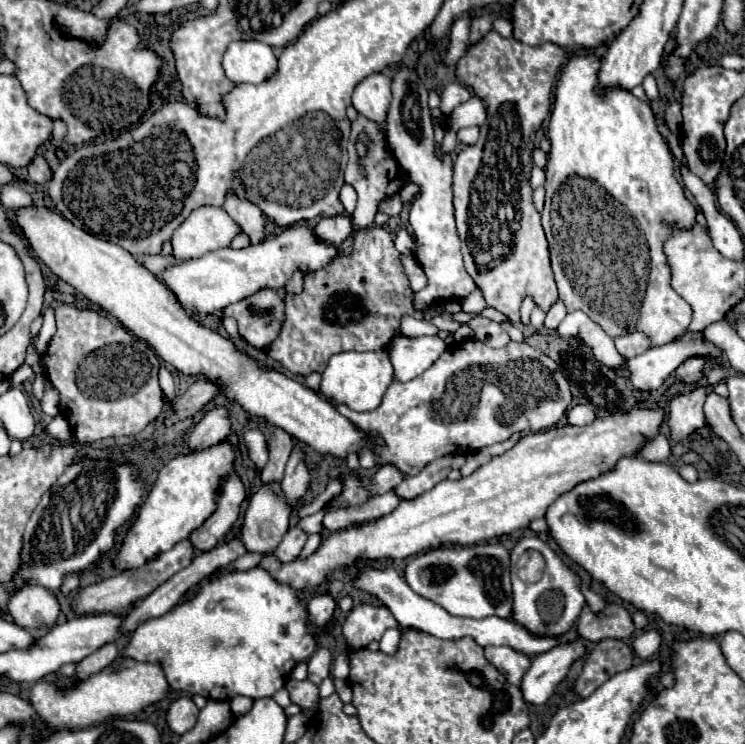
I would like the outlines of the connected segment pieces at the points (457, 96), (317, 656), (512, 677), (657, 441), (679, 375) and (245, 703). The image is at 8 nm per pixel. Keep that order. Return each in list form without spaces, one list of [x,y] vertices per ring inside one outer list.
[[[450,82],[442,92],[442,112],[450,114],[458,104],[466,102],[468,98],[470,98],[470,92],[466,86],[462,86],[458,82]]]
[[[318,648],[310,658],[308,658],[308,678],[312,682],[322,682],[322,678],[328,678],[330,674],[330,652],[326,648]]]
[[[488,646],[486,660],[504,674],[510,684],[520,686],[524,672],[530,668],[530,658],[510,646]]]
[[[660,432],[652,440],[648,440],[640,448],[640,452],[636,452],[636,456],[644,458],[648,462],[666,462],[670,458],[670,444],[668,444],[666,436]]]
[[[690,356],[688,360],[684,360],[684,364],[680,364],[680,368],[676,368],[676,372],[672,372],[672,376],[684,384],[696,386],[704,378],[704,366],[706,364],[708,364],[708,358]]]
[[[236,696],[230,700],[230,708],[232,708],[232,714],[238,718],[238,716],[244,716],[244,712],[250,712],[252,708],[252,702],[254,700],[248,700],[246,696]]]

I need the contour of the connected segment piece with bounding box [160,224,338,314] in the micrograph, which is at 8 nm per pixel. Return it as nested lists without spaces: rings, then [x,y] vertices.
[[[296,224],[286,228],[282,234],[268,236],[260,244],[250,244],[242,250],[222,248],[208,252],[202,258],[186,260],[178,266],[168,268],[160,280],[176,294],[178,302],[184,308],[194,308],[200,314],[214,314],[222,312],[234,302],[256,294],[262,288],[284,288],[294,270],[300,270],[302,274],[316,272],[324,268],[324,264],[330,264],[336,256],[338,248],[320,240],[314,234],[312,226]]]

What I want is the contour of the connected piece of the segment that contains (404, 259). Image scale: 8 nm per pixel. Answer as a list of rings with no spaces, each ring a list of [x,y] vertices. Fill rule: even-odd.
[[[406,254],[400,256],[400,264],[404,264],[404,274],[408,276],[410,288],[414,292],[422,290],[426,286],[426,276],[424,276],[424,270],[420,268],[420,264],[412,256],[406,256]]]

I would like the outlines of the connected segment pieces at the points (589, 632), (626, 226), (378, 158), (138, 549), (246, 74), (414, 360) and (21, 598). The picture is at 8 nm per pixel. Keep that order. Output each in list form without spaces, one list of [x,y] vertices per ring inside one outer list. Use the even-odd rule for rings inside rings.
[[[608,602],[604,612],[594,614],[590,612],[588,606],[582,608],[582,614],[576,620],[576,632],[580,638],[590,640],[590,642],[600,642],[606,638],[628,638],[634,632],[632,618],[626,608],[620,604]]]
[[[574,56],[568,60],[568,64],[562,68],[562,74],[560,74],[560,80],[556,86],[556,102],[554,102],[554,110],[552,110],[550,124],[548,124],[548,138],[550,138],[552,150],[548,154],[548,164],[546,164],[546,202],[544,202],[544,210],[542,210],[542,226],[546,230],[546,240],[550,244],[550,262],[552,262],[552,272],[554,272],[556,284],[558,284],[560,300],[564,302],[566,310],[586,312],[596,324],[600,324],[604,328],[604,332],[610,338],[638,330],[650,338],[650,346],[660,346],[660,344],[668,344],[674,340],[688,340],[688,342],[700,340],[700,338],[704,338],[702,332],[688,330],[688,324],[692,322],[692,308],[670,286],[672,272],[670,272],[670,266],[668,266],[668,260],[664,254],[664,244],[666,244],[668,236],[672,234],[670,226],[676,226],[680,230],[692,228],[692,224],[696,224],[696,206],[686,198],[680,182],[676,180],[674,158],[656,128],[654,114],[652,114],[650,106],[620,88],[604,90],[604,94],[596,92],[598,68],[600,68],[600,60],[594,56]]]
[[[358,116],[358,120],[352,122],[352,136],[348,142],[348,152],[350,152],[350,162],[346,166],[344,180],[348,184],[352,184],[358,194],[358,204],[352,214],[352,220],[354,220],[356,228],[368,228],[368,226],[372,226],[374,216],[378,212],[378,202],[386,196],[396,194],[404,186],[406,174],[400,168],[400,164],[396,162],[396,158],[390,154],[384,134],[378,130],[378,126],[374,122],[366,120],[364,116]],[[360,132],[364,132],[364,136],[368,136],[368,144],[372,144],[372,152],[368,152],[368,156],[364,156],[364,172],[360,172],[360,156],[356,156],[356,136],[360,136]]]
[[[226,442],[170,460],[160,470],[156,484],[142,502],[136,522],[124,536],[120,550],[112,560],[112,566],[120,572],[138,568],[144,562],[152,560],[158,552],[166,552],[180,540],[186,540],[190,532],[194,532],[216,510],[218,488],[228,476],[234,474],[234,460],[236,452]]]
[[[248,40],[232,42],[224,54],[222,66],[226,76],[236,84],[262,84],[268,76],[276,74],[276,60],[268,44]]]
[[[396,336],[392,344],[388,344],[388,356],[394,366],[394,380],[408,382],[426,368],[430,368],[442,354],[442,338],[438,336]]]
[[[26,584],[16,588],[16,592],[10,594],[6,608],[18,626],[38,630],[52,628],[60,614],[58,600],[38,584]]]

